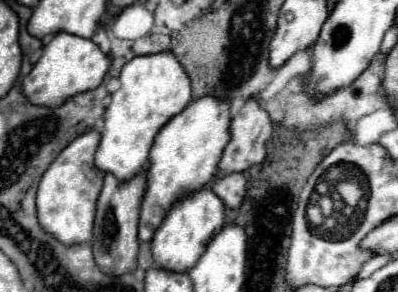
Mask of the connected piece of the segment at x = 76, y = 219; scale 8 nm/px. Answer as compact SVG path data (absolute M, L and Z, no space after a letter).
M96 128L86 130L70 146L66 146L58 158L50 164L44 172L36 206L38 206L38 222L48 234L54 234L60 242L88 242L94 230L94 214L96 214L96 200L102 190L104 174L94 166L94 152L100 142L100 132Z

